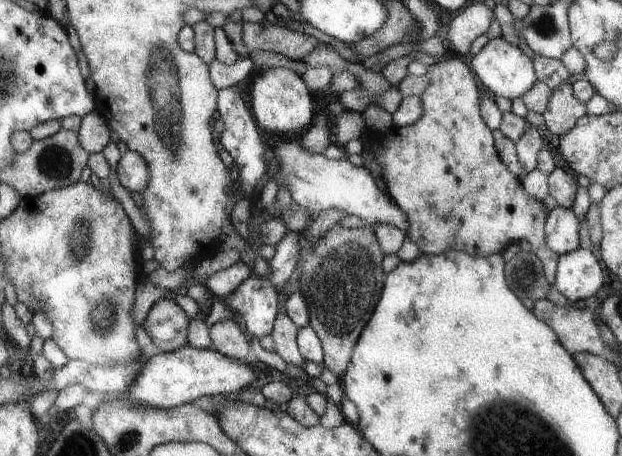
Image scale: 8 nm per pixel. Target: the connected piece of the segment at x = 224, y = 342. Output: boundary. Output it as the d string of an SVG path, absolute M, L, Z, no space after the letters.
M231 319L215 322L208 329L212 349L223 357L243 362L249 346L249 336Z

